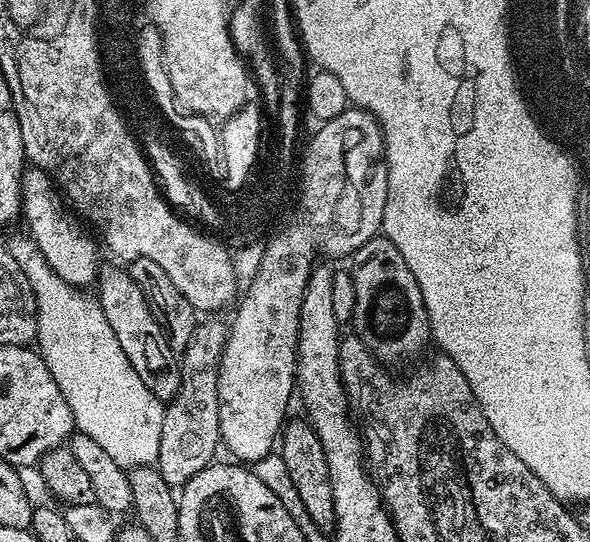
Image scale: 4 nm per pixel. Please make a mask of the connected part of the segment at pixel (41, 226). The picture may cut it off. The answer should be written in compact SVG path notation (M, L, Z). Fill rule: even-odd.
M27 168L22 175L22 217L30 229L31 240L54 273L70 285L86 287L97 278L96 245L88 237L76 233L61 192L42 169ZM66 209L67 211L66 211Z

